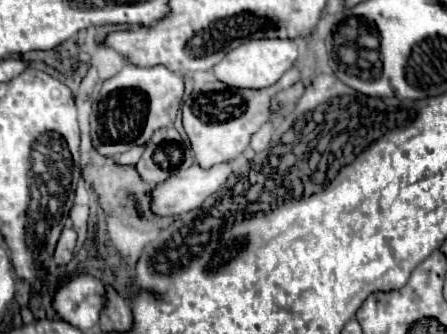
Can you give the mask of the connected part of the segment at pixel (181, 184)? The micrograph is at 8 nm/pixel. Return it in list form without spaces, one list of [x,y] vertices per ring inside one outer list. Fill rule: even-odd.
[[[194,164],[162,184],[152,186],[150,210],[156,216],[176,216],[190,212],[190,208],[200,208],[204,200],[226,182],[226,176],[230,176],[228,164],[218,164],[210,170],[202,170]]]

